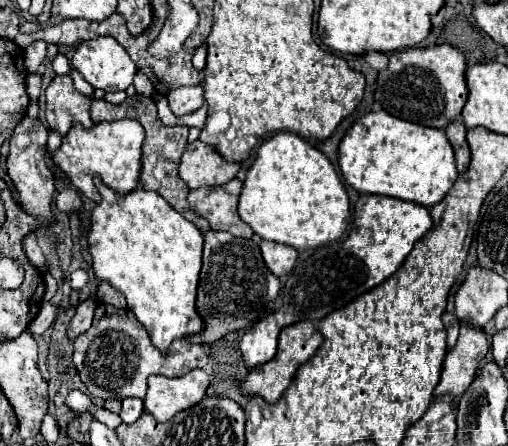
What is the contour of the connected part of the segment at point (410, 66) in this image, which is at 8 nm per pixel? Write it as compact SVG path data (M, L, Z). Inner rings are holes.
M452 45L414 47L390 55L390 63L380 71L376 81L376 101L394 117L412 121L424 127L446 129L448 123L460 117L464 101L468 101L468 85L464 83L466 57Z

